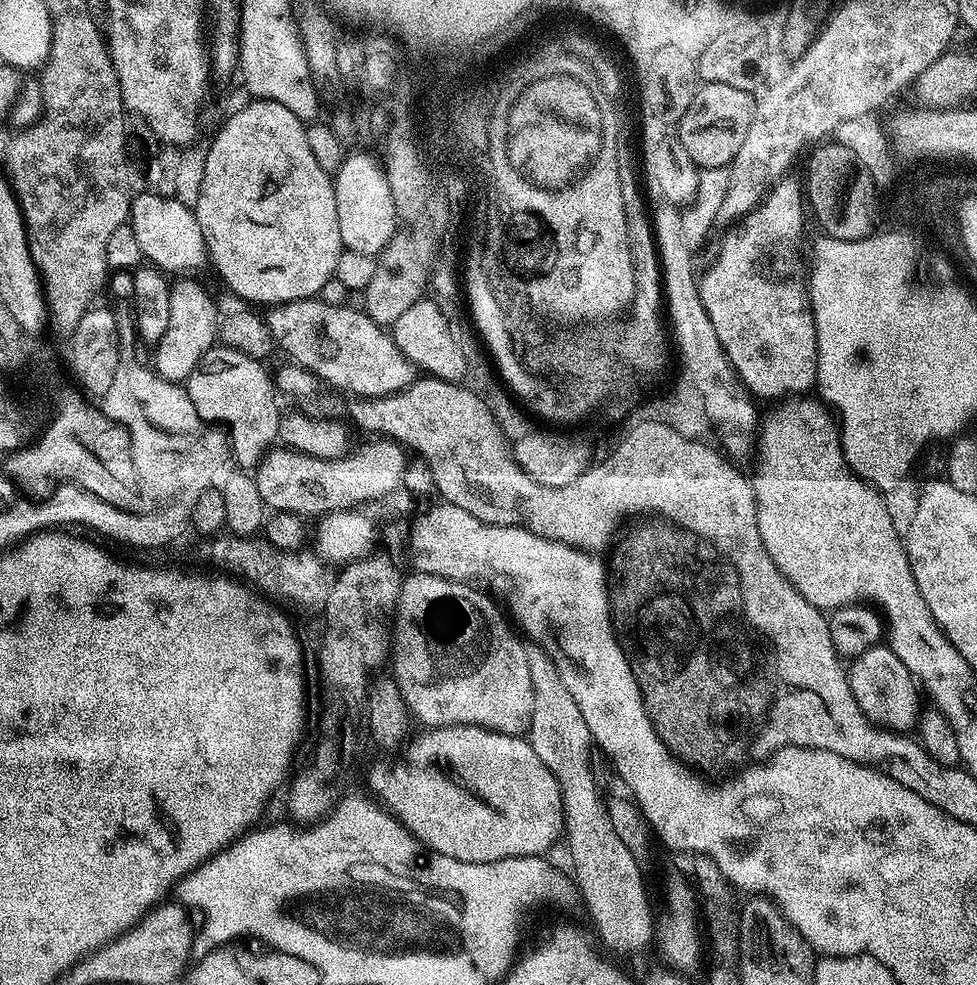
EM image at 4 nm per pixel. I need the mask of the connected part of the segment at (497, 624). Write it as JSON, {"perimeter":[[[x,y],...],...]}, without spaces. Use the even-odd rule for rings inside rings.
{"perimeter":[[[413,571],[411,575],[405,575],[401,582],[400,600],[397,602],[394,615],[394,655],[390,660],[390,667],[392,666],[393,672],[391,672],[391,675],[394,677],[397,686],[402,690],[402,698],[406,702],[409,713],[415,719],[417,716],[424,723],[425,729],[445,728],[451,724],[473,724],[479,728],[489,728],[492,732],[501,732],[507,736],[519,736],[527,733],[532,721],[532,687],[530,686],[530,674],[526,666],[524,644],[508,629],[508,624],[500,617],[495,602],[490,597],[483,596],[476,589],[479,587],[468,582],[447,580],[441,576],[418,571]]]}

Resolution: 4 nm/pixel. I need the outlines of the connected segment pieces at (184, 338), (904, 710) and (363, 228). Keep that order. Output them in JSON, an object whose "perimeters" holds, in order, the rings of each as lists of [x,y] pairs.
{"perimeters":[[[[180,278],[180,280],[171,285],[170,294],[170,322],[166,322],[166,334],[162,334],[162,338],[154,346],[156,352],[156,364],[154,363],[154,371],[162,378],[174,380],[177,382],[187,381],[188,375],[196,369],[201,358],[210,351],[218,340],[218,311],[216,312],[216,304],[212,301],[212,296],[199,284],[196,280],[184,280],[188,278]]],[[[886,644],[876,645],[855,657],[851,664],[848,668],[849,684],[860,712],[869,721],[898,734],[911,731],[919,723],[922,714],[919,687],[892,648]]],[[[347,155],[334,174],[334,202],[338,206],[338,234],[342,234],[344,247],[358,254],[379,257],[393,241],[397,228],[394,198],[385,171],[366,156]]]]}

